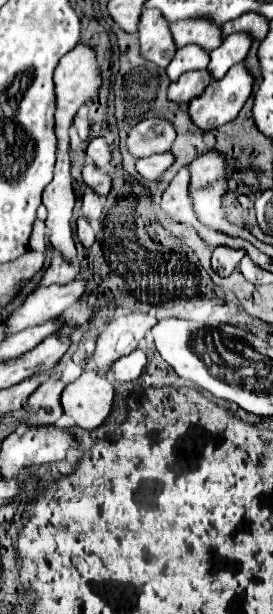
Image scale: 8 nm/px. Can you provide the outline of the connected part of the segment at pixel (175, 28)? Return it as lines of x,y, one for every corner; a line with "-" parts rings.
182,20
170,26
176,48
184,48
188,44
198,44
206,52
212,52
222,44
220,26
210,24
210,20

